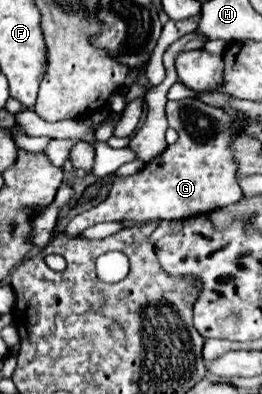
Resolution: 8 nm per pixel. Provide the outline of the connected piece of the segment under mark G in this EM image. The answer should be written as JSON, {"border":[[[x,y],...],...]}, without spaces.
{"border":[[[197,99],[167,101],[167,121],[179,133],[177,143],[169,145],[157,159],[147,163],[137,175],[117,179],[107,199],[79,215],[75,215],[63,235],[77,237],[83,229],[103,221],[155,221],[155,219],[183,219],[195,213],[207,213],[213,209],[237,203],[243,197],[239,183],[235,181],[237,163],[231,155],[231,139],[235,139],[231,115],[227,111],[205,105]]]}

